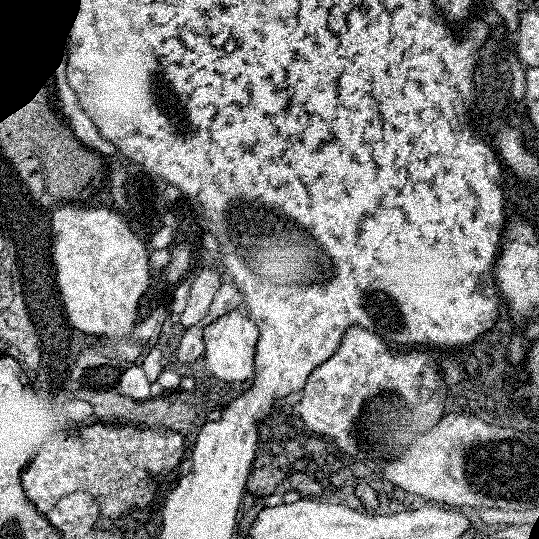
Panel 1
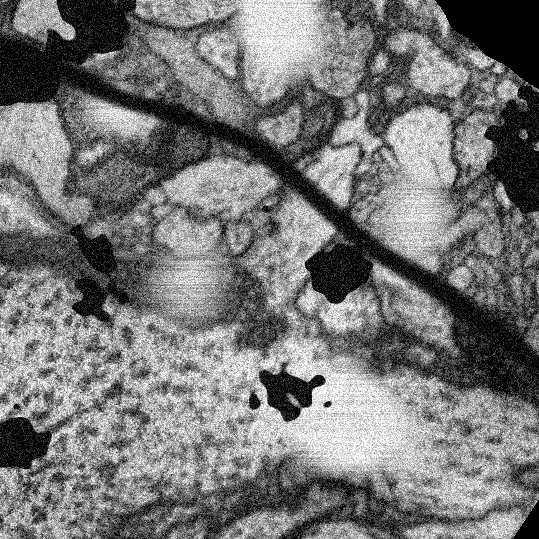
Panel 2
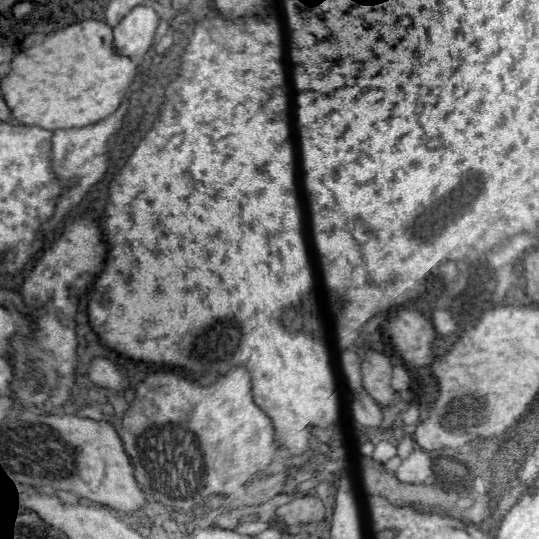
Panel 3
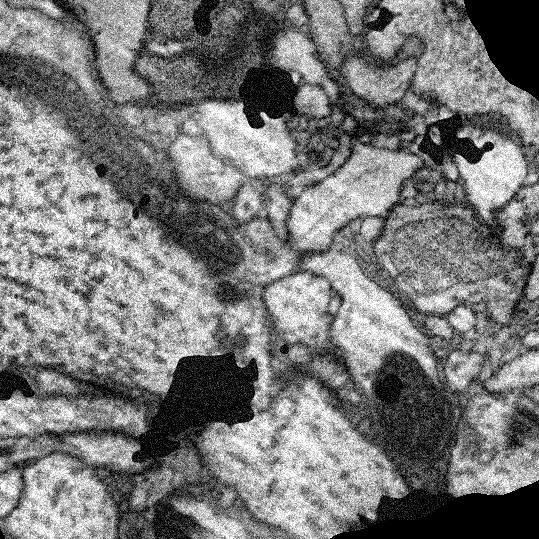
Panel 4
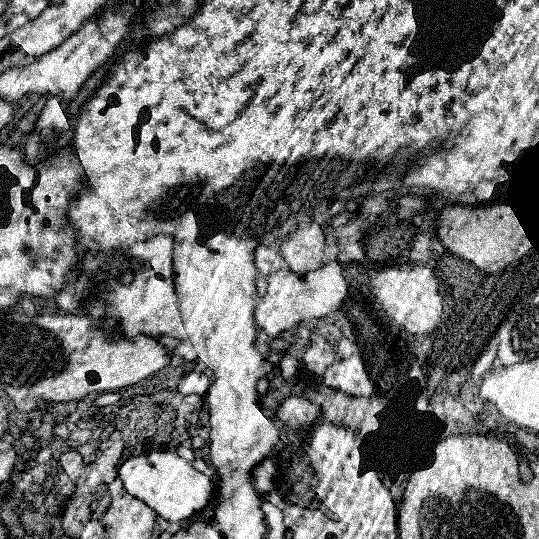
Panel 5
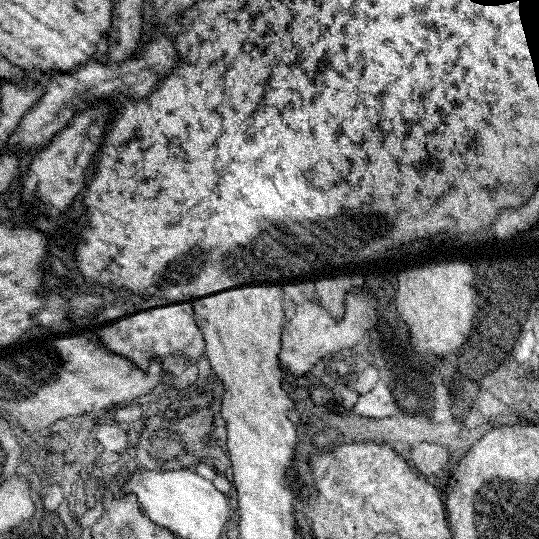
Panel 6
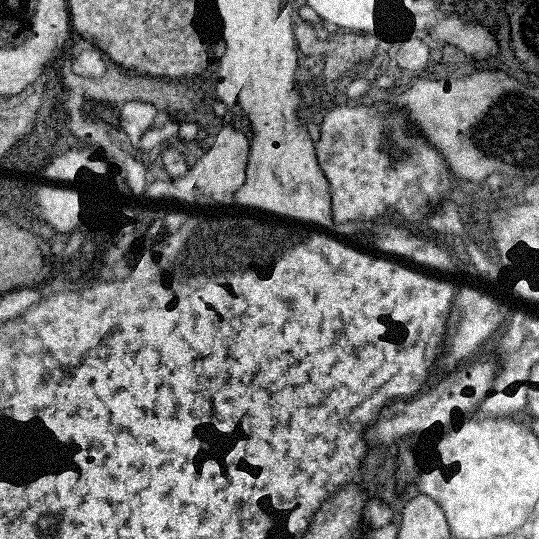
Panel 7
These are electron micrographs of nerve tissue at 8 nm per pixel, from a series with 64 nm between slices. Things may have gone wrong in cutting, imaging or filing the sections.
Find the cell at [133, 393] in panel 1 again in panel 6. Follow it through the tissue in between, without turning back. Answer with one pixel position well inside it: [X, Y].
[380, 402]

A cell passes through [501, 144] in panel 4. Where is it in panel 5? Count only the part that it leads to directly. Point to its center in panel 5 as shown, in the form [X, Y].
[168, 484]

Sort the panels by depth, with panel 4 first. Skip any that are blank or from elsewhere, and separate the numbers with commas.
4, 2, 5, 6, 7, 1, 3

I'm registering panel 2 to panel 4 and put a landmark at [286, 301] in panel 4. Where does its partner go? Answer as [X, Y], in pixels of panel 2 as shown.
[315, 303]

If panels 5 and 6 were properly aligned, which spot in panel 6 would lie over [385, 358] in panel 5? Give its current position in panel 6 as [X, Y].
[413, 375]

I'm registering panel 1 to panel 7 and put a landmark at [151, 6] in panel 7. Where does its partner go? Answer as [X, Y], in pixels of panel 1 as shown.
[111, 482]

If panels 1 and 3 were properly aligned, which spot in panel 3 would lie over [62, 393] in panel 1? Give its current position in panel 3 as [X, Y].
[490, 490]

